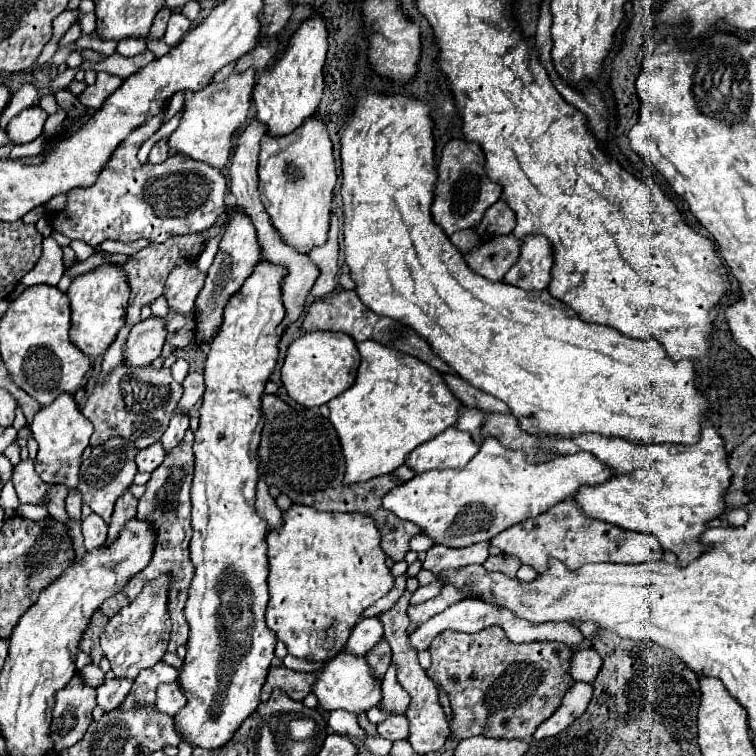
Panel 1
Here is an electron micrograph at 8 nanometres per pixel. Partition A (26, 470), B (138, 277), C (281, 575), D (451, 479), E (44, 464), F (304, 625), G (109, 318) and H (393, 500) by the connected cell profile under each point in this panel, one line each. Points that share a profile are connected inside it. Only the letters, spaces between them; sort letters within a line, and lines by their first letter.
A
B
C F
D H
E
G

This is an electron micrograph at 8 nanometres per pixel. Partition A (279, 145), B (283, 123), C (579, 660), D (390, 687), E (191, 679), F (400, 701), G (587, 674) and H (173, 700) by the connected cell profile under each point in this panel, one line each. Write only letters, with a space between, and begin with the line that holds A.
A
B
C G
D F
E
H

